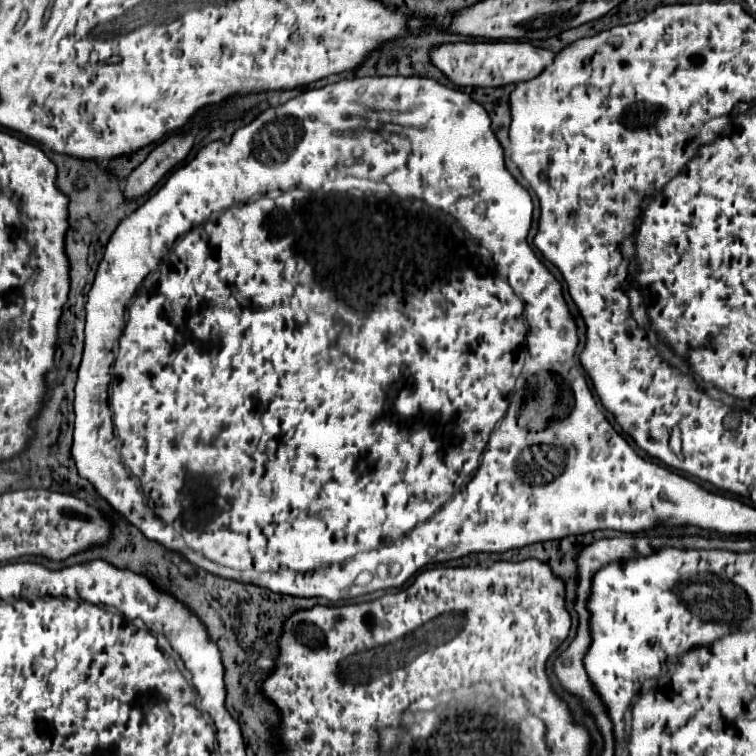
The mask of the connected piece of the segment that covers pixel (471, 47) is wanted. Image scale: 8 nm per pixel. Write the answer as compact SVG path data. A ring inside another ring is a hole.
M462 41L462 43L446 43L442 47L432 49L432 63L448 75L448 79L456 85L472 85L472 87L502 87L508 83L530 81L546 69L556 57L556 53L548 49L534 47L522 41Z

